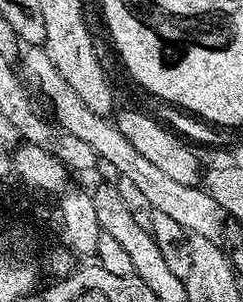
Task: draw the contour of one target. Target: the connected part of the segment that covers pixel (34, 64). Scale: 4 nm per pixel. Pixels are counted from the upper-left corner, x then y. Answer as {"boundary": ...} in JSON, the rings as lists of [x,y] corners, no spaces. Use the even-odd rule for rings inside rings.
{"boundary":[[[26,47],[20,53],[20,60],[19,68],[24,79],[30,85],[37,84],[38,90],[45,95],[46,102],[53,107],[52,119],[55,124],[57,119],[56,127],[58,129],[61,127],[60,131],[64,135],[74,136],[80,138],[82,142],[87,142],[91,145],[91,150],[95,150],[97,158],[107,158],[107,162],[114,164],[118,177],[128,178],[145,195],[152,211],[168,214],[173,221],[179,222],[179,226],[183,226],[185,231],[192,235],[215,241],[222,239],[221,235],[225,232],[225,224],[227,225],[225,211],[223,206],[219,206],[219,202],[215,202],[215,198],[211,198],[211,194],[206,192],[204,187],[175,182],[166,172],[159,170],[159,166],[154,166],[148,158],[143,158],[143,154],[139,154],[139,150],[135,150],[135,146],[131,146],[131,142],[123,138],[123,134],[112,119],[95,114],[95,110],[87,110],[83,98],[79,98],[75,90],[71,90],[67,78],[59,74],[55,62],[51,62],[44,47]]]}

